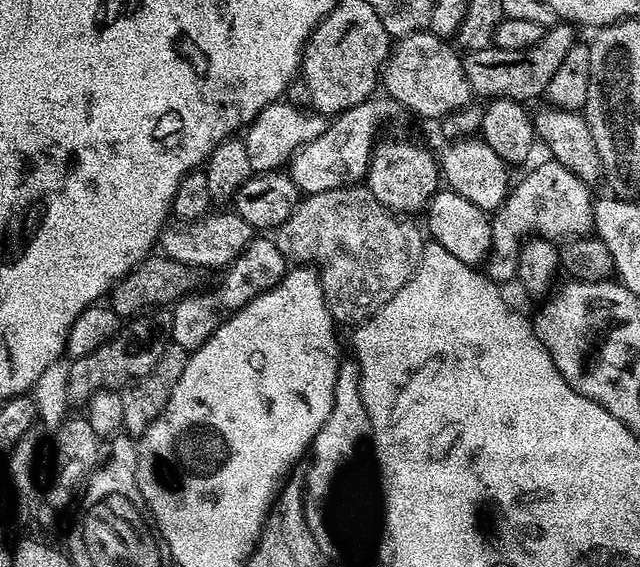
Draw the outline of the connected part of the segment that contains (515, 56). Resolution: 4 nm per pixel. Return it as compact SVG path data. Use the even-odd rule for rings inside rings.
M564 21L559 25L547 28L540 43L533 47L527 47L521 51L507 51L498 49L495 45L481 51L470 51L463 56L464 72L470 81L473 92L485 100L494 99L518 99L529 101L536 99L547 92L550 85L550 77L558 70L558 65L570 53L572 47L577 46L577 28L573 24Z

